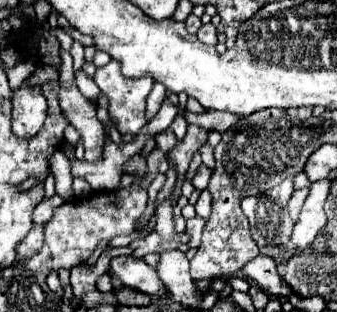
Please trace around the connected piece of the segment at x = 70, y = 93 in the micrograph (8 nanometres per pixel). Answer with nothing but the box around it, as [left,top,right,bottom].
[59,50,103,162]

